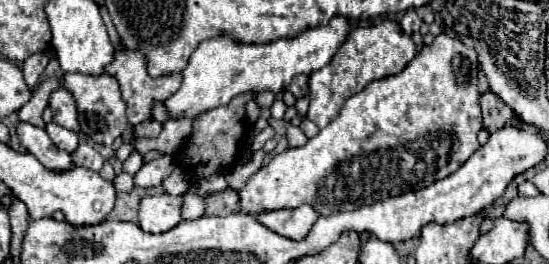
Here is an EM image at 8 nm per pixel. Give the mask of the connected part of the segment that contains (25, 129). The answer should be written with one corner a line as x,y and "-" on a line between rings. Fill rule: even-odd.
20,121
16,125
16,133
20,139
20,145
26,147
38,161
42,161
42,165
46,165
48,169
66,169
66,165
72,165
72,159
66,151
58,149
44,127
36,127
32,123

